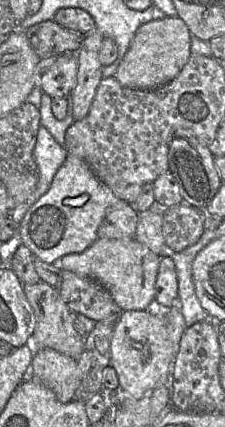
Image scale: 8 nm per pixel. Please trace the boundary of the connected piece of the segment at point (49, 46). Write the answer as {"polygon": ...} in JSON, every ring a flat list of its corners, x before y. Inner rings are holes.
{"polygon":[[49,20,34,24,25,29,31,47,41,58,64,53,76,53,84,36]]}

